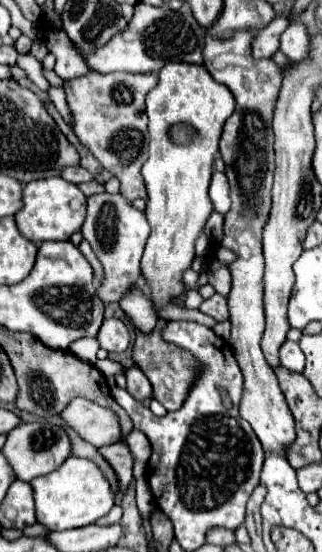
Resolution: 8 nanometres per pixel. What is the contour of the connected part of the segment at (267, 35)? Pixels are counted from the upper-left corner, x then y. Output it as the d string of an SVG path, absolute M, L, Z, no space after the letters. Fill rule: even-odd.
M276 17L276 19L272 19L270 25L266 25L264 29L258 31L258 35L256 35L254 43L252 43L252 55L256 59L272 57L278 51L280 35L286 31L288 25L290 25L288 17Z

